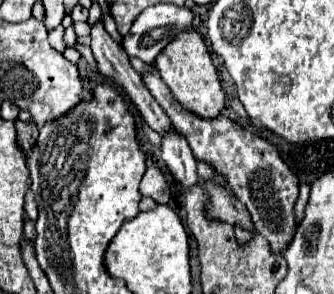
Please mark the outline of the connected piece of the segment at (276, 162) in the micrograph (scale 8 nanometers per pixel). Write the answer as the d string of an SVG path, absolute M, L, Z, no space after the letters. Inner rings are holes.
M153 70L151 74L143 74L143 82L153 94L153 98L159 102L159 106L167 112L167 116L171 118L171 124L179 128L183 136L187 136L187 142L191 144L195 158L213 164L221 174L227 176L229 186L233 188L235 196L247 206L255 222L255 234L265 236L271 248L275 248L275 252L283 252L283 244L289 244L295 234L293 204L299 196L299 180L281 160L277 148L269 144L265 138L255 136L249 130L243 130L239 124L235 124L233 120L225 116L201 118L185 110L173 98L171 90L163 84L157 70Z

